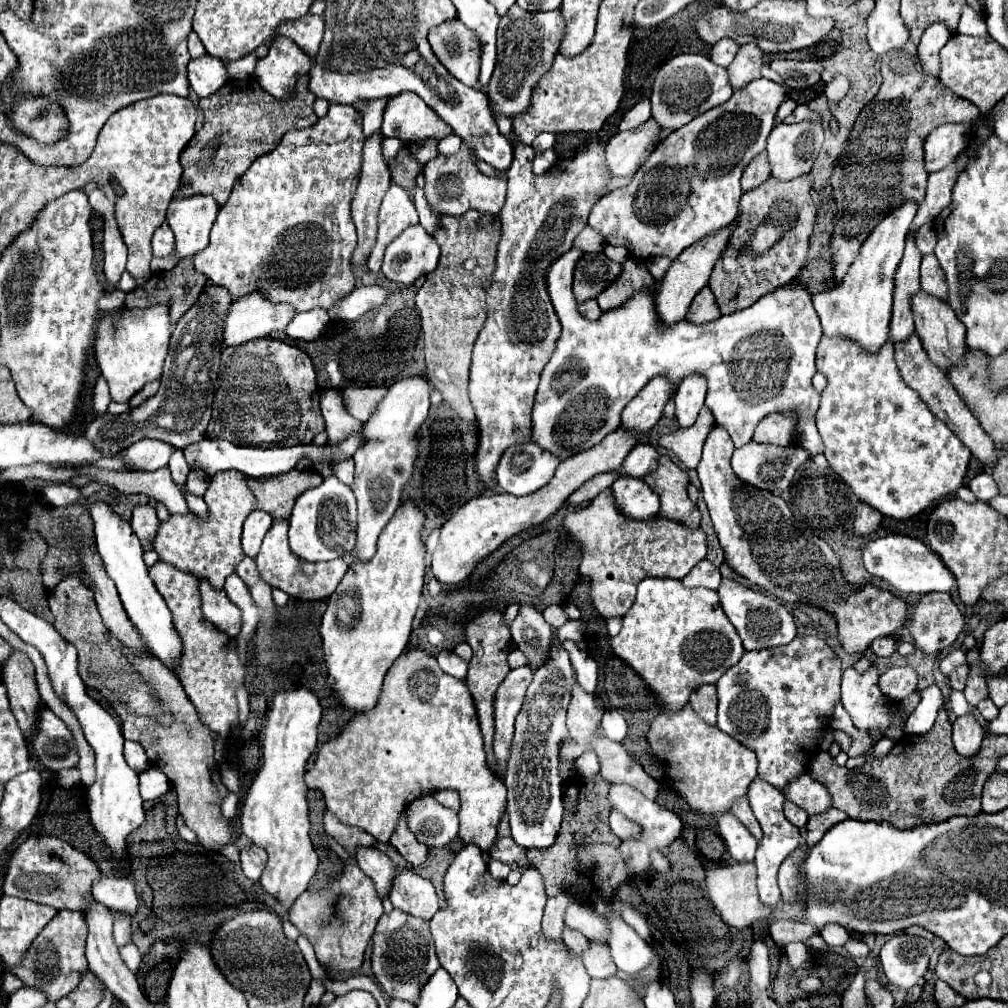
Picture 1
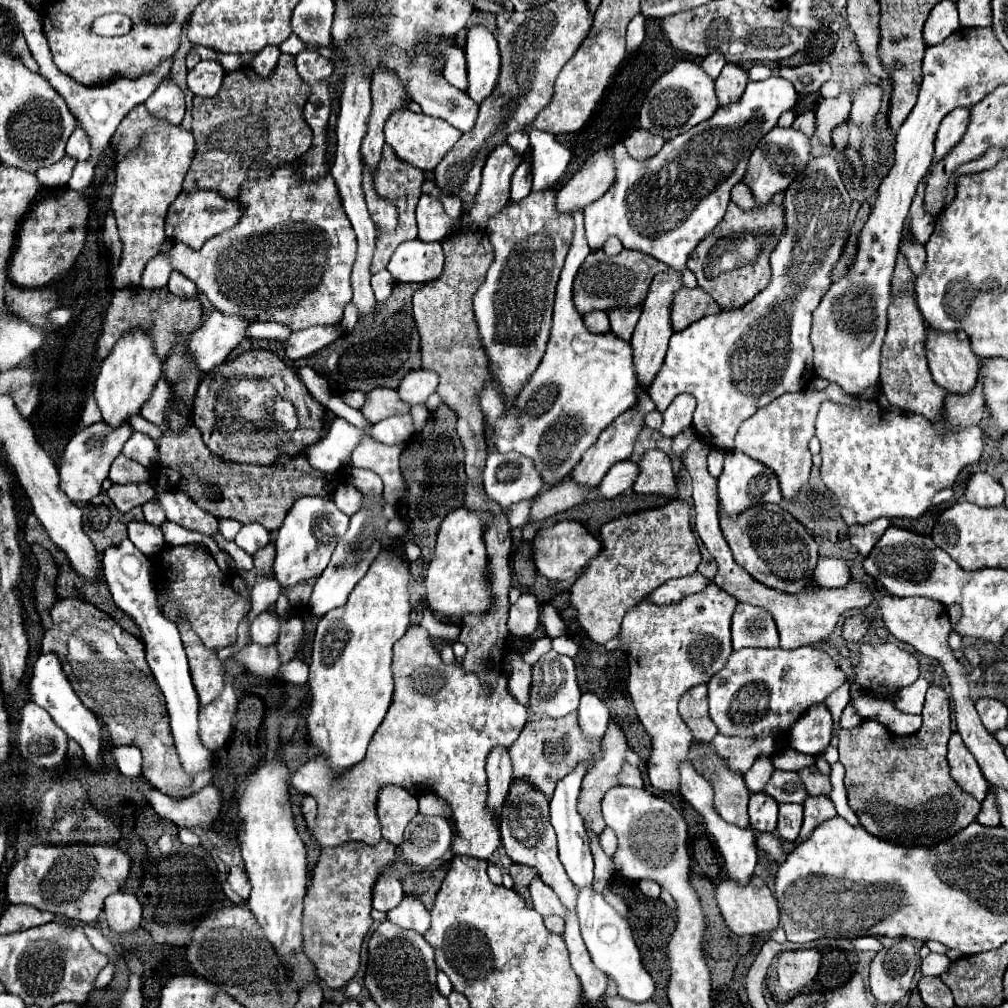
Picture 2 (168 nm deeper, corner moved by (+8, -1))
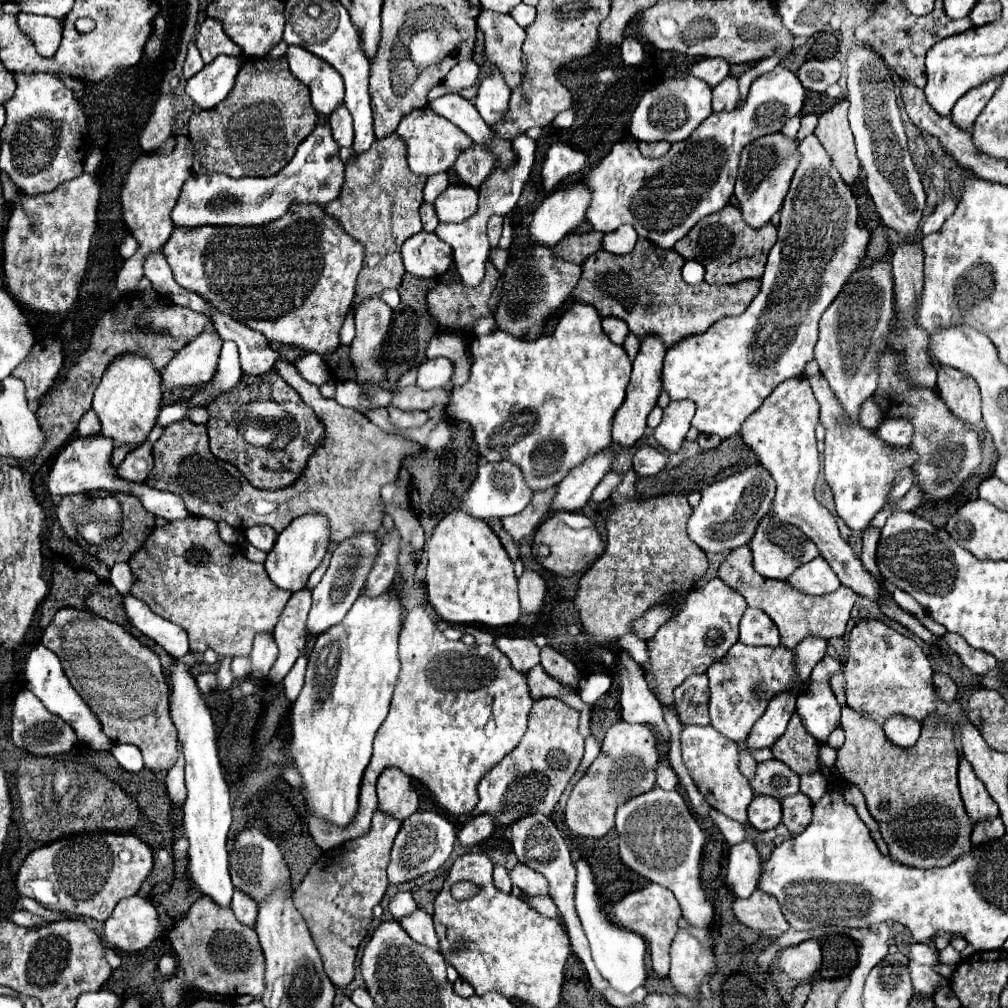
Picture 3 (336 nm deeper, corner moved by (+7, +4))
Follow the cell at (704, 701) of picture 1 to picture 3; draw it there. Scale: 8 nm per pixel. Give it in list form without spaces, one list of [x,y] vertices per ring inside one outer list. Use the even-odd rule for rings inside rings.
[[[690,676],[684,680],[676,690],[674,690],[674,704],[676,712],[682,724],[698,724],[698,726],[708,726],[710,716],[708,716],[708,700],[710,700],[710,690],[708,690],[708,676]]]

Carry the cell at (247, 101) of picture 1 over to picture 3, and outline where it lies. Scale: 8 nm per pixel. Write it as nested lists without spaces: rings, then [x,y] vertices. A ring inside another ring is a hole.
[[[248,58],[228,100],[208,112],[192,114],[188,122],[188,138],[194,146],[192,172],[224,172],[232,178],[274,176],[292,160],[298,144],[314,130],[316,122],[310,90],[292,76],[286,58],[274,62]]]

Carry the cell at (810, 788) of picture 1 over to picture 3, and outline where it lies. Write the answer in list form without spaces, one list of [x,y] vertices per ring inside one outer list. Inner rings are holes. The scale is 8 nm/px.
[[[766,760],[760,762],[756,768],[756,774],[750,782],[752,790],[756,794],[774,796],[778,800],[796,794],[798,792],[798,776],[780,760]]]

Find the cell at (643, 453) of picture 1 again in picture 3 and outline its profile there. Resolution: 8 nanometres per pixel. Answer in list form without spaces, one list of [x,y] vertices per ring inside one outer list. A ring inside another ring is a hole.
[[[608,472],[600,484],[594,488],[592,492],[592,502],[604,502],[610,498],[610,494],[616,490],[616,484],[620,484],[622,480],[622,474],[616,474],[616,472]]]

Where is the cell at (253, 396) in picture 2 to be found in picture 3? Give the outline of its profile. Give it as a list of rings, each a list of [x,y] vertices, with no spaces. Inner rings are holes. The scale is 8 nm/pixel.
[[[276,370],[268,372],[268,376],[242,376],[232,392],[226,392],[208,406],[208,412],[212,414],[206,424],[212,454],[236,464],[246,480],[262,490],[294,484],[324,440],[324,424]]]

